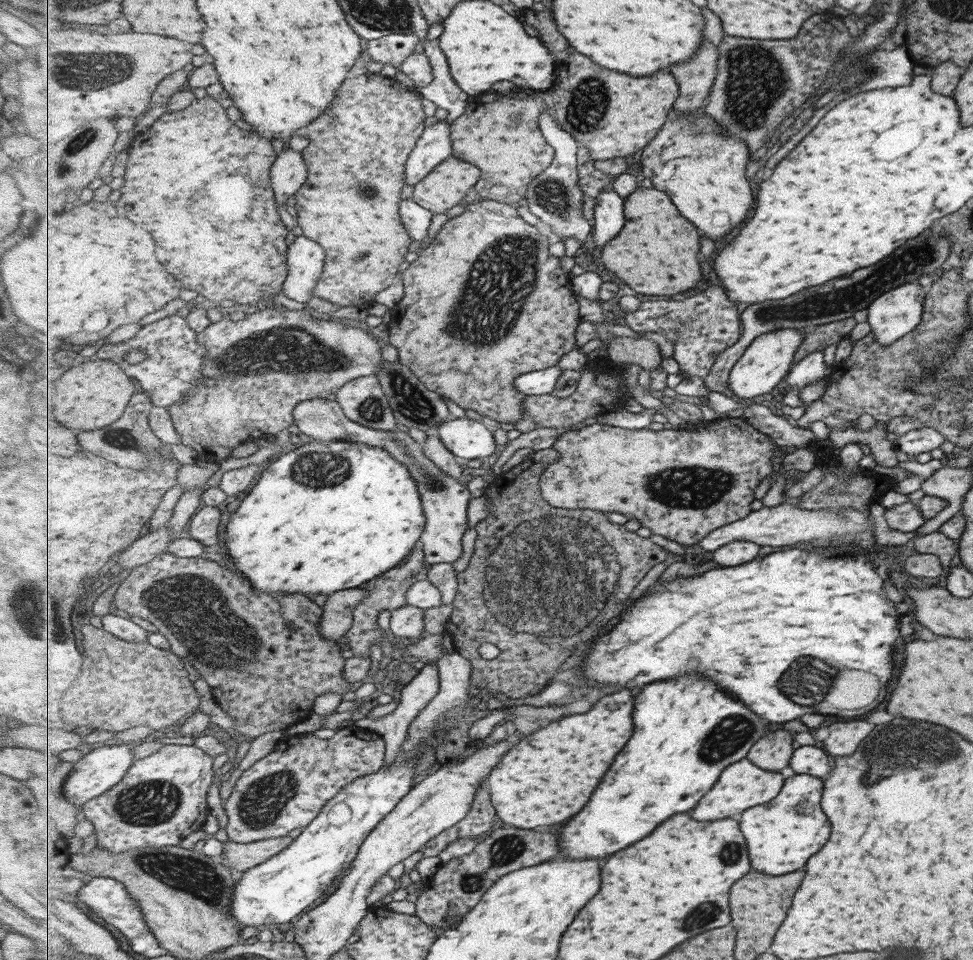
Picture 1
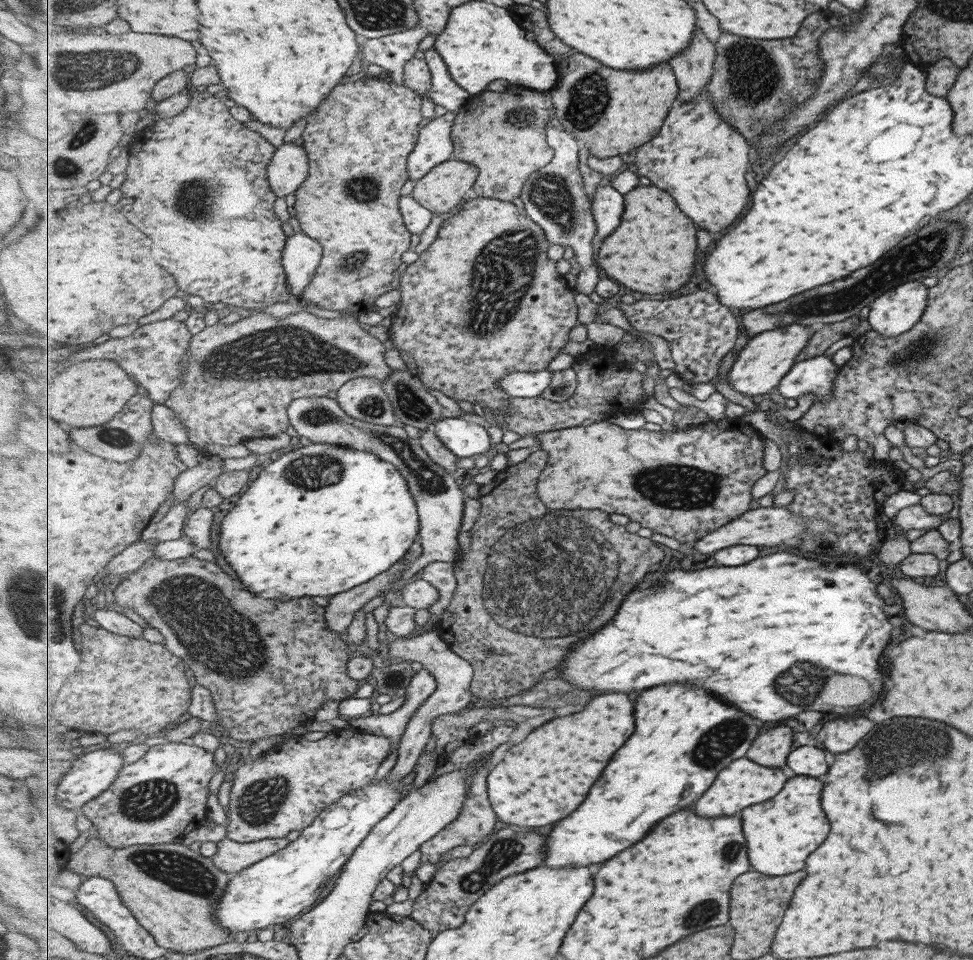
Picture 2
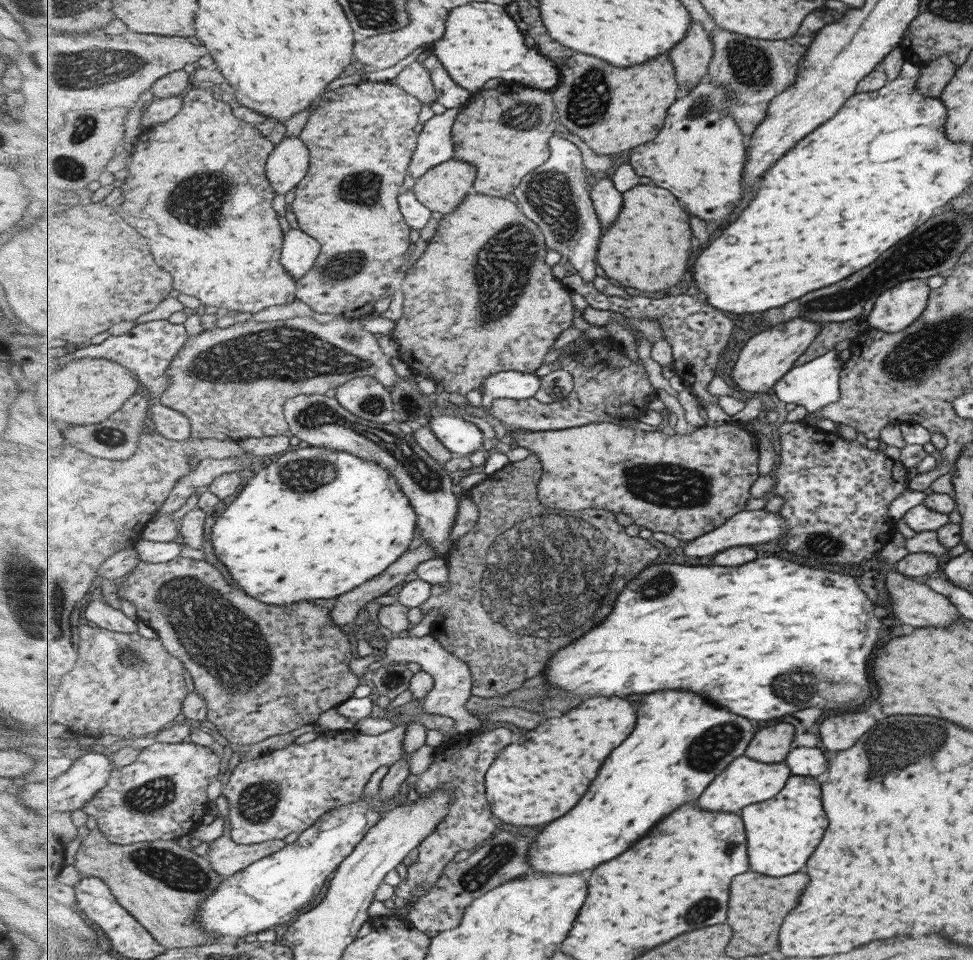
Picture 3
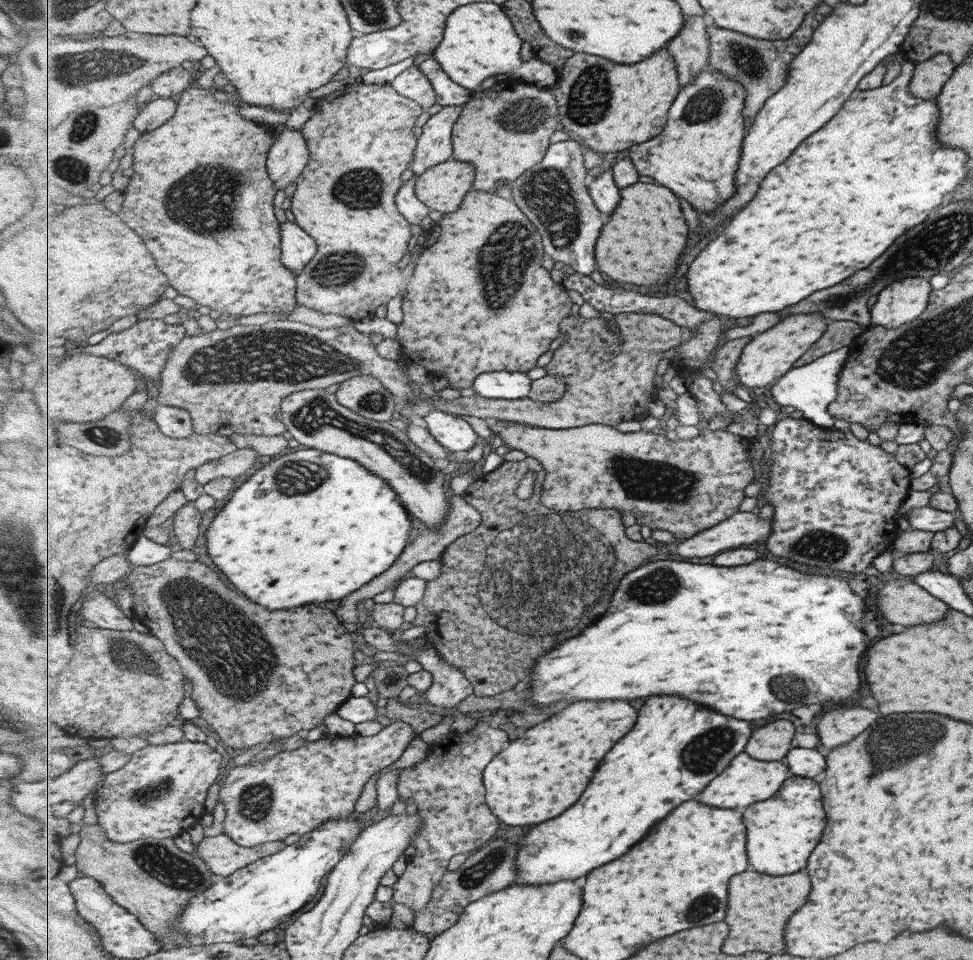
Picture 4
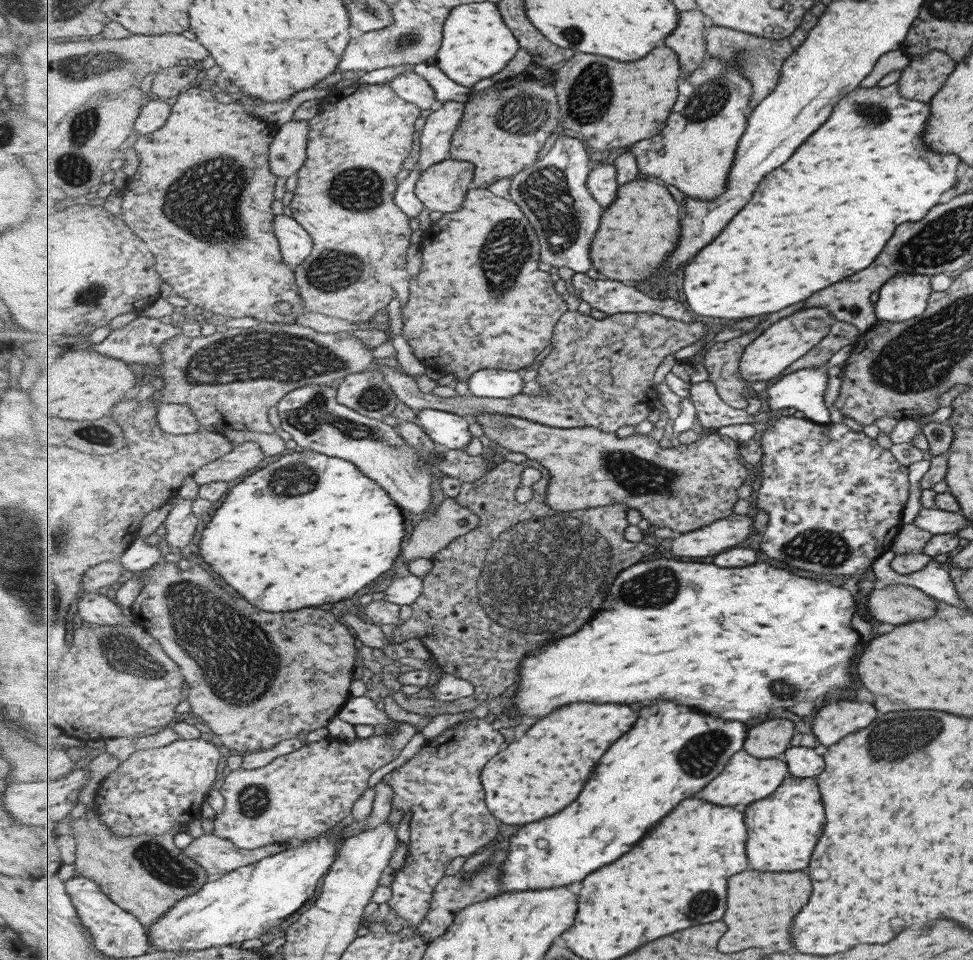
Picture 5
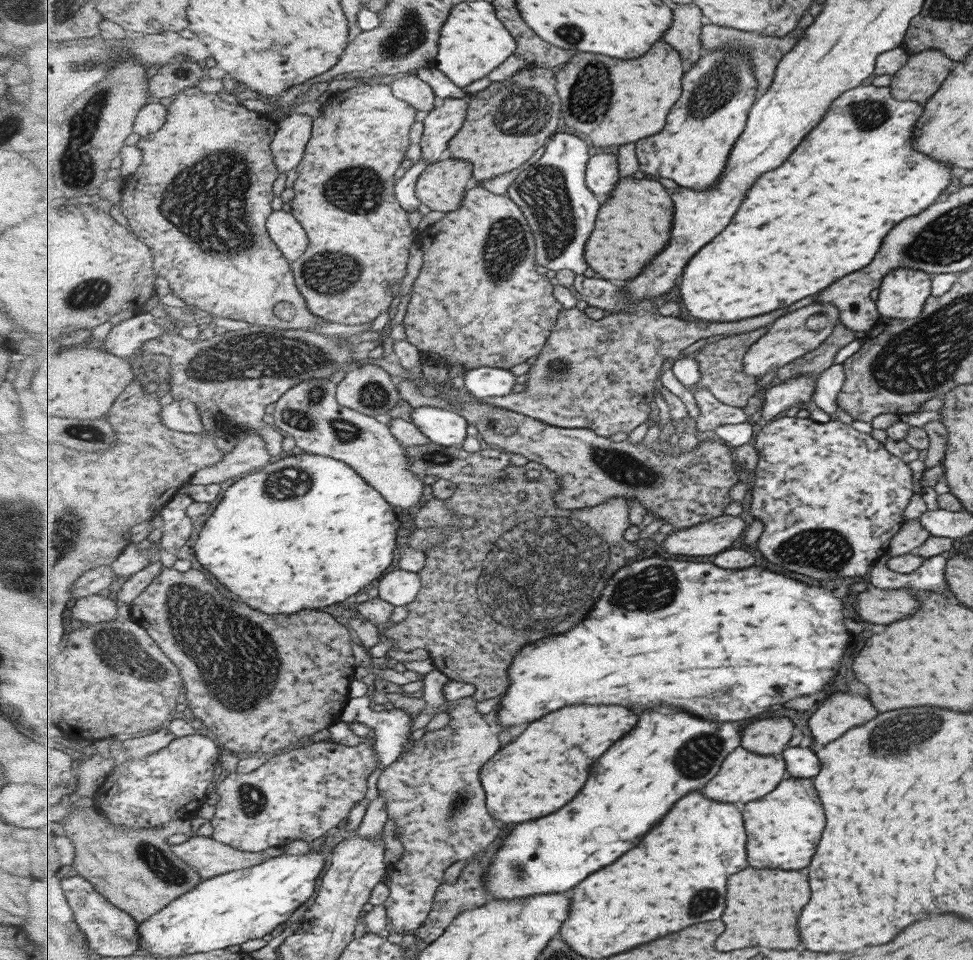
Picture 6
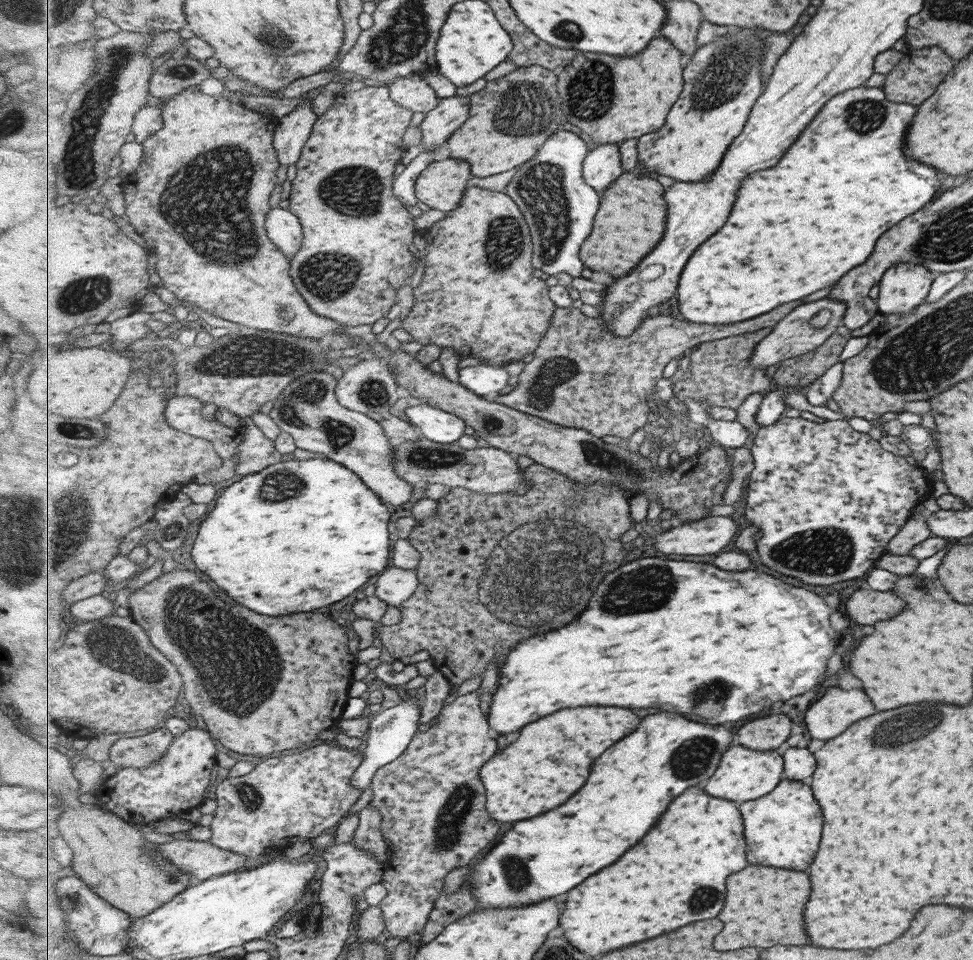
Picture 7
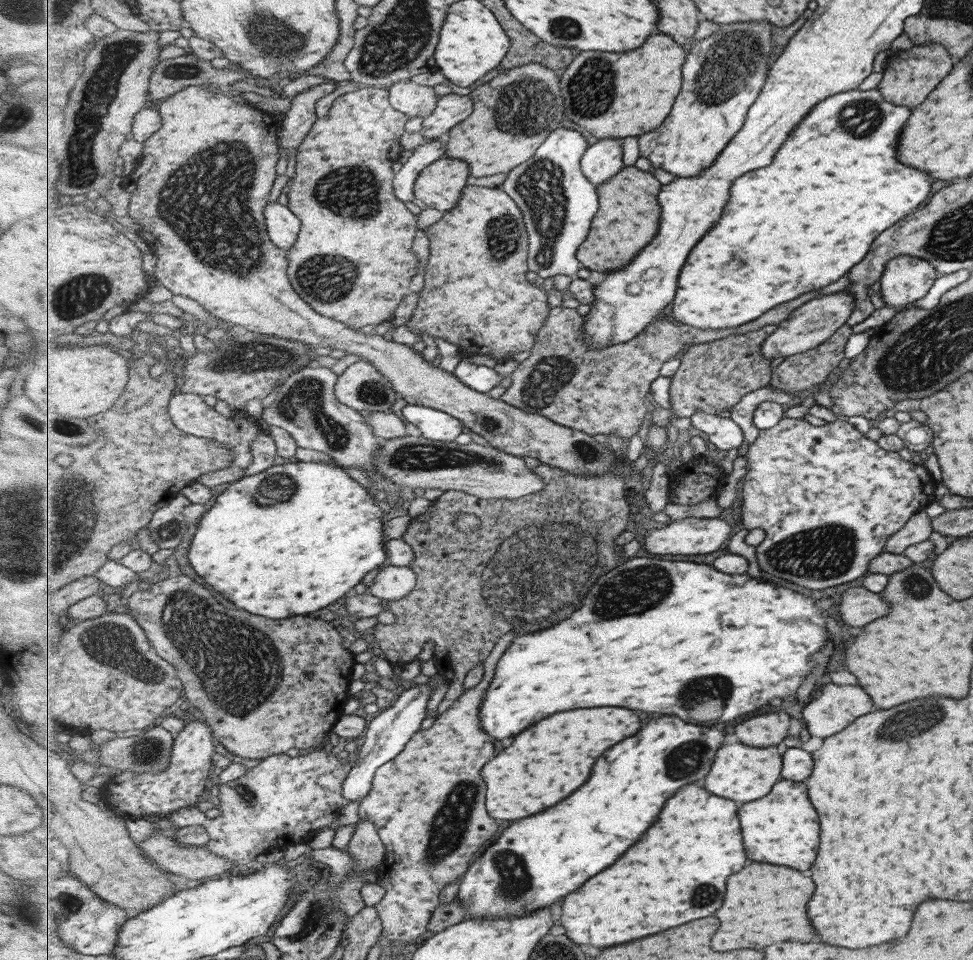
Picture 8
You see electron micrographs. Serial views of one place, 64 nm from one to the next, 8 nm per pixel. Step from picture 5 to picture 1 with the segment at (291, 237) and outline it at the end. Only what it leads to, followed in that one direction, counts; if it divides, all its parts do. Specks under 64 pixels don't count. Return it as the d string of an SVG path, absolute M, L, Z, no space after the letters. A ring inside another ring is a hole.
M305 236L295 237L294 242L289 246L289 275L284 283L284 295L298 303L309 303L314 298L314 291L320 284L322 275L324 274L325 258L325 250L317 242L309 240Z

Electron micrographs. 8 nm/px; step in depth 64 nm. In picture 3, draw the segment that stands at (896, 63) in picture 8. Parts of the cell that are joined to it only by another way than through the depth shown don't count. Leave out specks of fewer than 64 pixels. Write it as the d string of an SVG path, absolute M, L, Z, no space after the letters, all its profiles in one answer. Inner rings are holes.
M939 56L931 62L919 65L919 78L915 82L915 89L921 95L929 97L939 97L944 90L945 84L951 80L951 77L957 71L949 58Z

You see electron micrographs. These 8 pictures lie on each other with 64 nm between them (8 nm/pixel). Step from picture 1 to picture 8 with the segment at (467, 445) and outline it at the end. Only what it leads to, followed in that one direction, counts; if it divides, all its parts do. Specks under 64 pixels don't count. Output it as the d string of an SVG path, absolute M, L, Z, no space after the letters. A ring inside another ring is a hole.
M408 404L402 413L407 422L417 426L421 435L429 440L453 442L465 430L461 419L433 407Z

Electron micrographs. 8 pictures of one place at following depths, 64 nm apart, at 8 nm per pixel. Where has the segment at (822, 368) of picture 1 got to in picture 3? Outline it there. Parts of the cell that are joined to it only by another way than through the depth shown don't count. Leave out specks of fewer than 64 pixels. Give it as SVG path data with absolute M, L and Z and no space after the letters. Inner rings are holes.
M829 350L805 364L793 367L775 386L775 392L785 404L801 405L806 414L819 411L821 407L838 400L838 374L843 366L837 350Z

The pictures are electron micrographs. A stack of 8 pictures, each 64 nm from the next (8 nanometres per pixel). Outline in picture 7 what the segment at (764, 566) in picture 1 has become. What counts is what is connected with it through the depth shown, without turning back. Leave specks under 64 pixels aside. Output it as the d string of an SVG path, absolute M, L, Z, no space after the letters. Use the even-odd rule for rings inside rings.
M645 557L642 559L631 558L631 561L628 561L625 565L620 566L617 570L613 571L613 574L609 574L609 578L605 578L605 582L603 582L603 586L601 586L601 590L597 590L597 598L593 600L593 604L589 604L589 610L577 620L577 622L573 622L573 626L567 626L565 630L555 630L555 634L543 634L542 636L535 636L533 638L527 638L527 640L523 640L519 642L511 652L509 652L507 656L507 660L505 660L505 664L501 668L501 675L498 676L499 688L497 688L497 692L493 694L491 697L491 704L489 706L488 712L488 721L491 728L497 731L499 734L501 732L505 732L505 734L509 734L509 732L513 732L513 730L519 730L519 728L523 728L523 726L527 726L527 724L531 724L531 722L535 722L535 720L539 720L539 718L543 718L543 716L549 716L549 714L553 714L555 710L563 710L563 708L575 708L575 706L625 706L625 708L657 708L657 710L669 710L669 712L679 712L679 714L689 714L689 718L697 718L697 722L699 722L699 716L701 716L701 720L703 723L713 722L713 724L723 724L723 722L739 722L739 720L743 720L743 718L749 718L749 716L753 716L753 714L759 714L759 712L763 712L765 708L769 708L769 706L773 706L775 702L783 702L783 700L791 700L791 698L795 698L795 696L799 696L799 694L805 694L807 690L813 690L815 686L817 686L817 682L819 682L819 678L823 678L825 676L825 666L827 666L827 660L833 656L833 652L835 652L835 646L837 646L837 634L835 634L835 630L831 628L831 624L829 624L829 616L833 614L835 610L831 608L831 606L827 606L825 604L825 600L821 598L821 596L817 596L815 592L809 592L809 590L805 590L805 588L797 588L797 586L793 586L793 584L787 584L787 582L783 582L781 578L775 578L775 576L769 576L769 574L761 574L761 572L757 572L757 570L747 570L747 572L729 572L729 570L721 570L721 568L717 568L717 566L713 566L713 564L703 564L703 562L677 562L677 560L663 560L663 558L657 557Z

